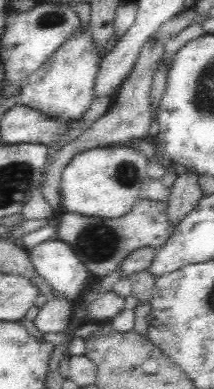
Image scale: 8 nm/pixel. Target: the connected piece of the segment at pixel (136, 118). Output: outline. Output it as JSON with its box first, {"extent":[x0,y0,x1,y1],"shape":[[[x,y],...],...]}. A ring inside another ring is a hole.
{"extent":[41,38,163,216],"shape":[[[149,38],[140,50],[139,58],[135,61],[133,70],[129,76],[121,83],[119,90],[113,96],[108,111],[99,117],[89,129],[83,131],[75,139],[60,146],[48,164],[44,172],[43,183],[41,185],[41,196],[46,201],[47,206],[55,216],[62,211],[62,197],[60,192],[62,170],[71,162],[71,159],[84,150],[105,145],[127,145],[133,140],[141,140],[149,136],[149,126],[151,124],[151,82],[153,73],[163,56],[163,44],[152,41]]]}

